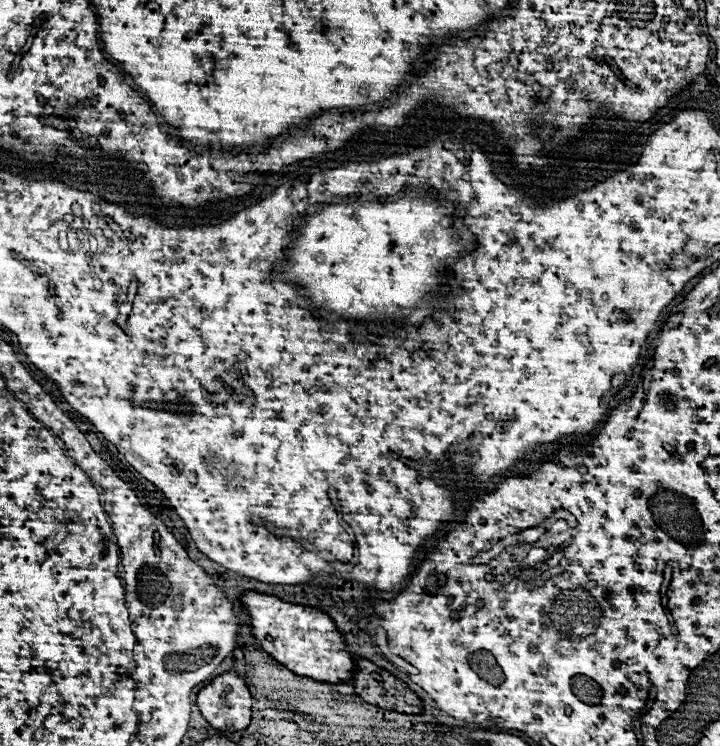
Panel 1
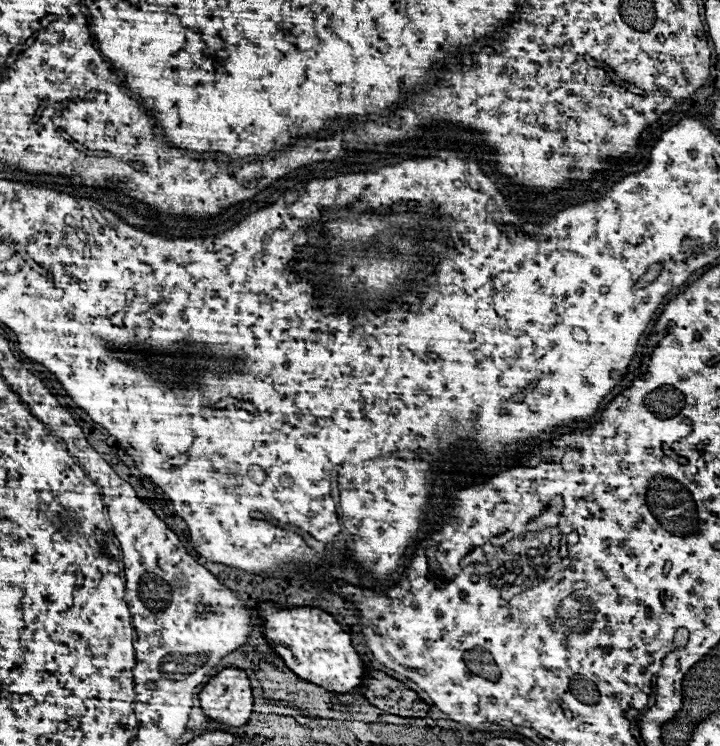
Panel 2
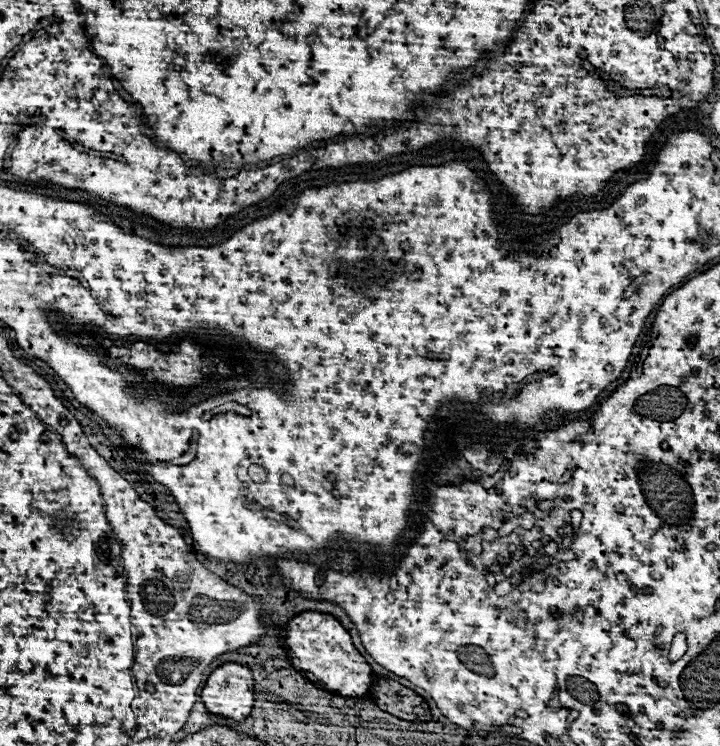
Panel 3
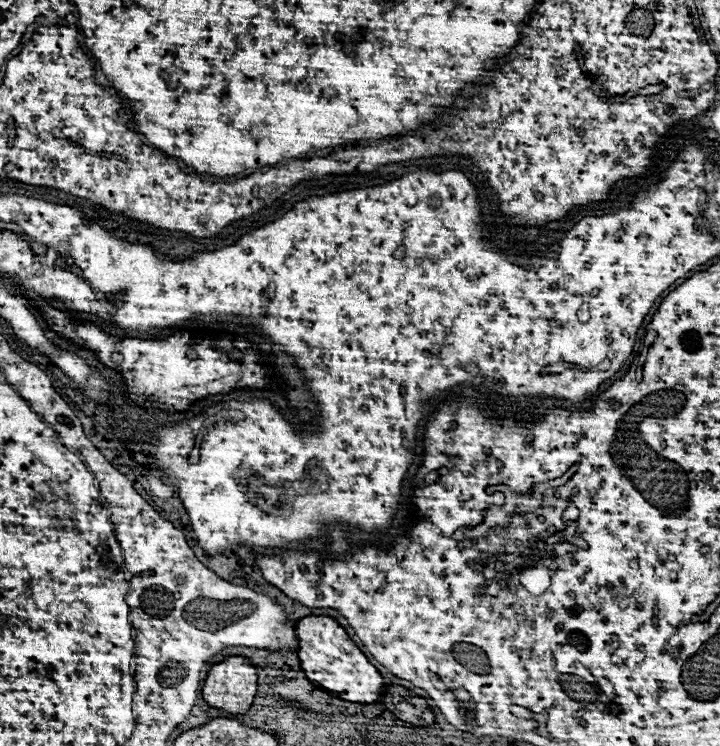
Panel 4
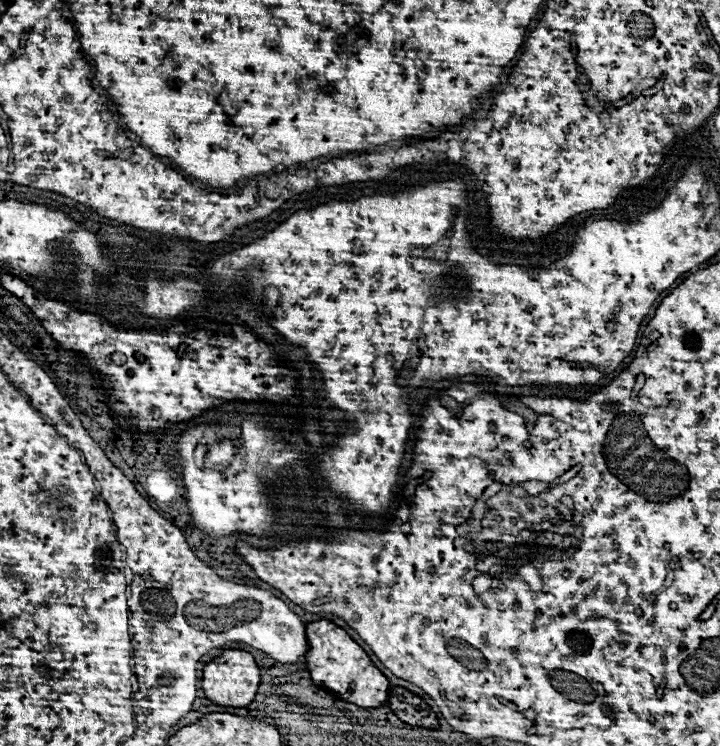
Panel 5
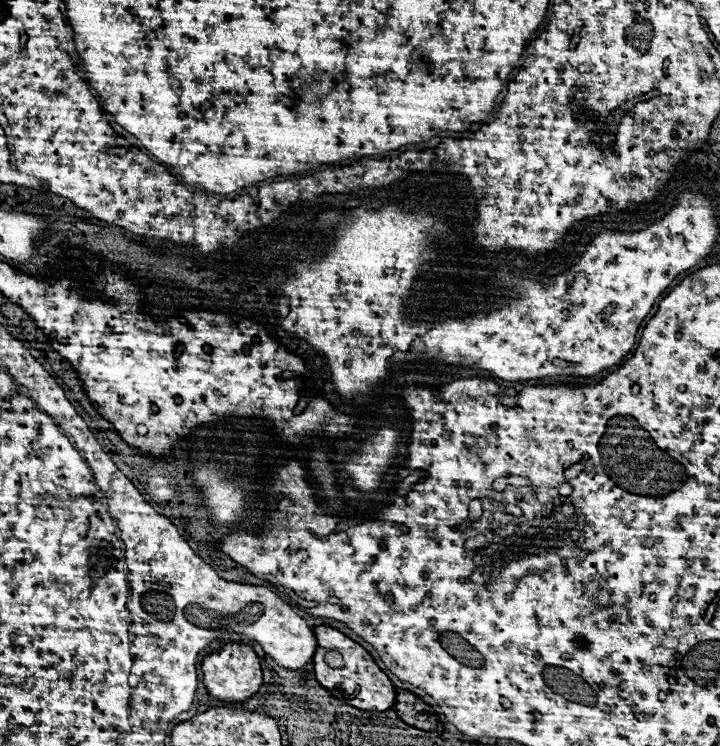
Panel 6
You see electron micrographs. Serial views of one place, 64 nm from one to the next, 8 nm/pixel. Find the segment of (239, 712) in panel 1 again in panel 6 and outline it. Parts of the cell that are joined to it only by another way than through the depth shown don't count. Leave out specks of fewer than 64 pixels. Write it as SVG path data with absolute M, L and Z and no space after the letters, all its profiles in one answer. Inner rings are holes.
M226 644L224 648L208 654L202 662L202 678L208 694L224 702L244 702L252 698L262 686L262 668L256 652L244 644Z

